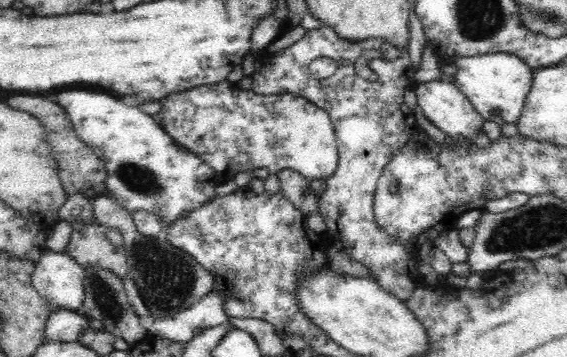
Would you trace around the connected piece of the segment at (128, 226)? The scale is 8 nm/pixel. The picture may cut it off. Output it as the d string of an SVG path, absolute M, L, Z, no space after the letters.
M111 195L95 196L92 199L93 214L100 225L116 228L125 236L124 251L129 265L129 277L134 280L139 294L151 311L153 318L173 317L175 313L190 308L215 285L214 276L199 264L188 252L175 248L167 241L141 234L135 226L132 212L119 206Z

